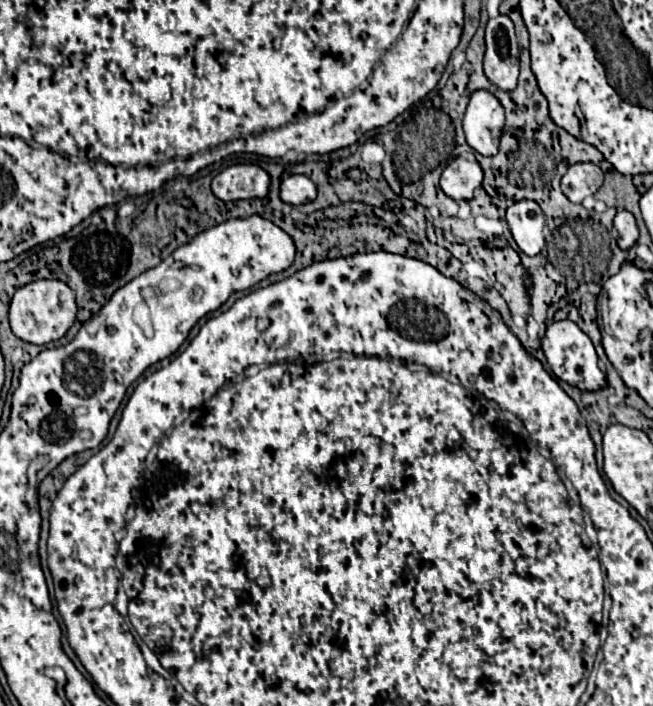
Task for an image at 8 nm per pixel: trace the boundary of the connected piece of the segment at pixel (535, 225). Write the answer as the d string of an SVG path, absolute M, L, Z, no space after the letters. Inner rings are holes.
M519 200L507 208L505 220L513 234L513 240L527 256L535 256L543 250L545 216L539 204L535 204L533 200Z

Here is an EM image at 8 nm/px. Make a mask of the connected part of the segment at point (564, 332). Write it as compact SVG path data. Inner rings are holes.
M571 320L553 322L541 340L541 348L545 352L545 358L547 358L553 374L559 380L567 382L569 386L575 386L583 392L597 392L607 386L607 374L597 366L597 352L593 348L593 342Z

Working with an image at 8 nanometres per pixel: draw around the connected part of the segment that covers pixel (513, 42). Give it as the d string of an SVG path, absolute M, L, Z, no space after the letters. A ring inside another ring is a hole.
M509 16L489 18L485 28L485 76L503 90L511 90L519 76L519 48Z

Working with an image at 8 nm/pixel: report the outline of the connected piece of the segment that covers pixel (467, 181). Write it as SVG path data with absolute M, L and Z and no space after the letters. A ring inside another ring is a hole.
M453 158L441 174L441 190L453 200L471 200L473 190L483 182L483 170L477 160Z

